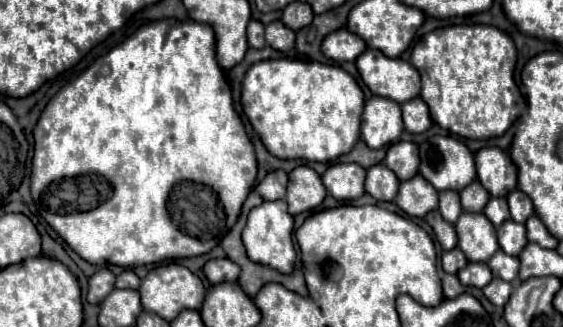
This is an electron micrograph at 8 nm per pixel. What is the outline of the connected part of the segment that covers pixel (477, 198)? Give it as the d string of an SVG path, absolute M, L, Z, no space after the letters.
M474 179L468 187L464 187L460 191L460 201L462 201L462 209L470 211L470 213L478 213L484 209L484 205L488 203L490 195L488 191L482 187L482 183L478 183L478 179Z

